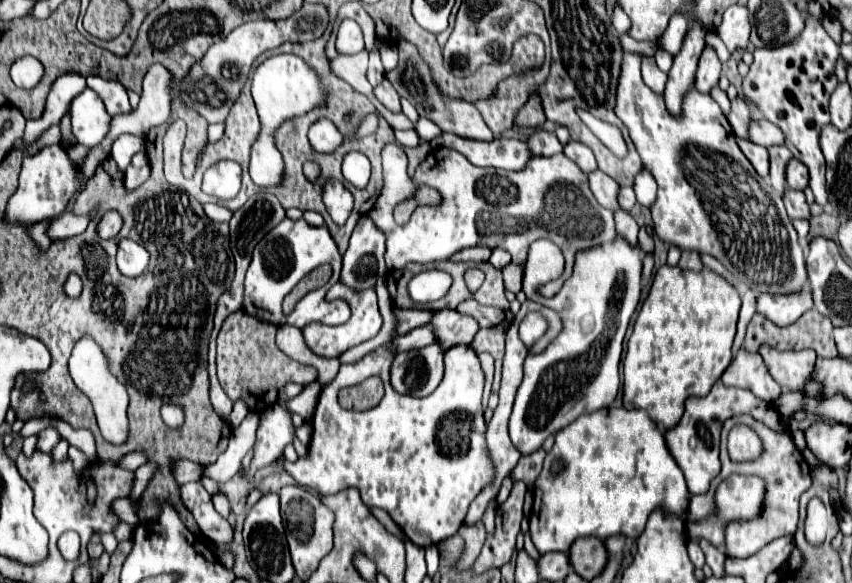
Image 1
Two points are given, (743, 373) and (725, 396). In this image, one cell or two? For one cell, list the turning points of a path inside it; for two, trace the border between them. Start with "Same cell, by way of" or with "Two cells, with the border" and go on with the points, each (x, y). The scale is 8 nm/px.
Two cells, with the border (720, 380), (727, 387), (748, 389), (759, 399), (763, 399), (767, 403), (773, 403)

